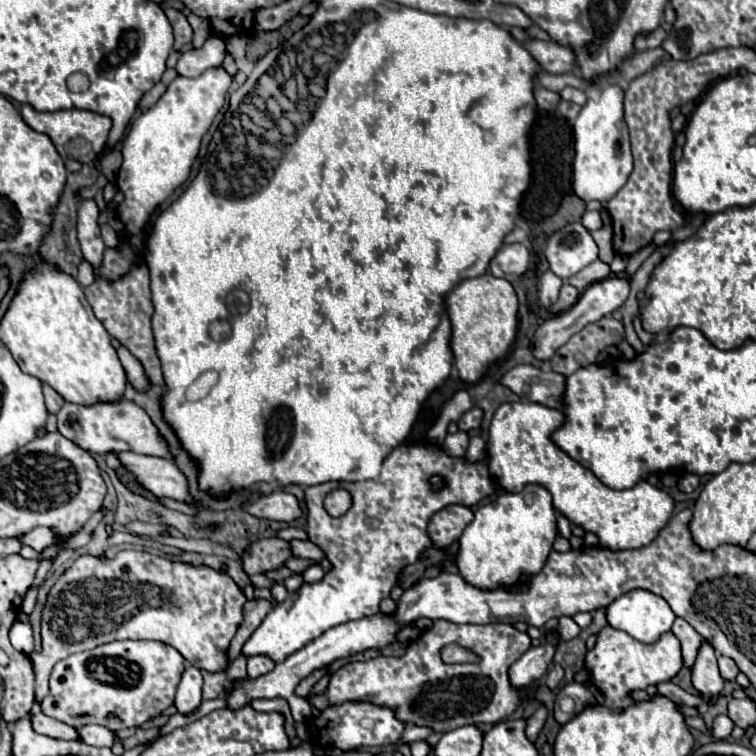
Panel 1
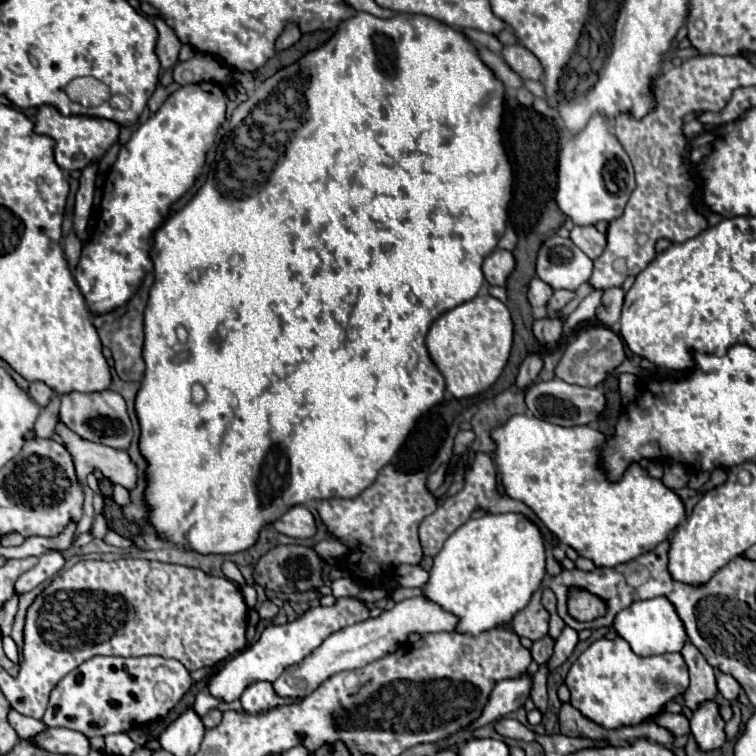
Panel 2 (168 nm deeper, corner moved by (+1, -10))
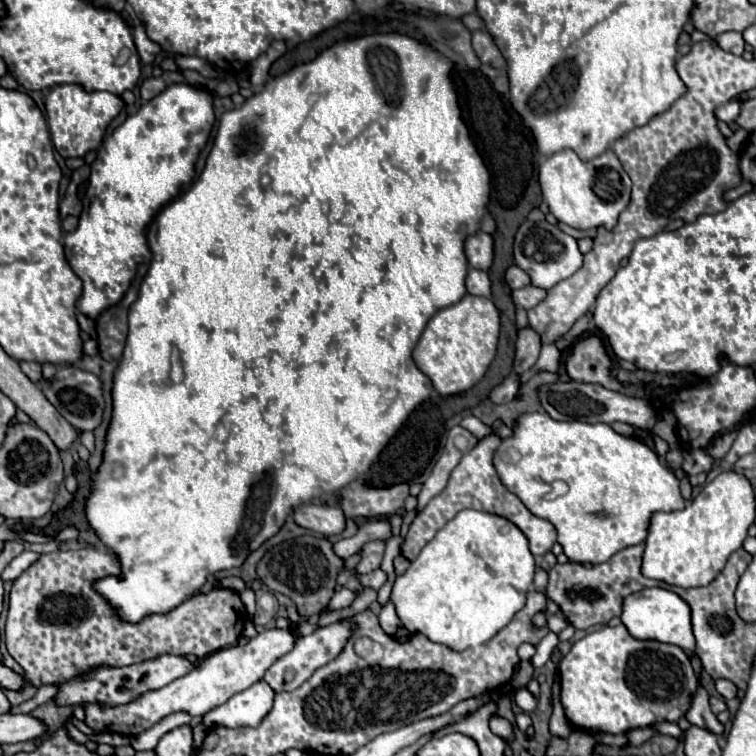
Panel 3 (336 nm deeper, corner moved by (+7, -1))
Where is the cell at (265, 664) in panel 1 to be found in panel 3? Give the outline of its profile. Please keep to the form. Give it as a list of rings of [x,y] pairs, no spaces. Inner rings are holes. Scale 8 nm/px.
[[[257,681],[249,689],[233,695],[227,703],[205,713],[201,723],[207,729],[257,727],[263,721],[263,717],[271,711],[273,695],[275,695],[275,691],[271,691],[271,687],[267,687],[265,681]]]

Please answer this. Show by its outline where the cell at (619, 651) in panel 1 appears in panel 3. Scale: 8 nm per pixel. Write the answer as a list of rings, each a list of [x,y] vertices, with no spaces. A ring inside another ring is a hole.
[[[605,625],[605,627],[601,627],[599,631],[593,631],[593,633],[585,635],[583,639],[579,639],[579,641],[571,647],[571,651],[561,659],[559,671],[561,671],[561,695],[559,695],[559,697],[561,697],[561,705],[563,705],[565,719],[571,723],[573,729],[577,729],[577,731],[581,731],[581,729],[589,731],[589,729],[591,729],[593,733],[629,733],[629,731],[633,731],[633,729],[651,727],[651,725],[663,723],[663,721],[677,723],[677,721],[687,713],[687,707],[691,707],[691,695],[695,695],[695,691],[697,691],[699,685],[701,685],[699,679],[697,679],[697,675],[695,675],[695,671],[693,671],[693,667],[691,667],[689,655],[687,655],[681,647],[677,647],[677,645],[667,645],[667,643],[659,643],[659,641],[651,641],[651,639],[639,641],[639,639],[631,637],[629,631],[627,631],[627,627],[623,627],[623,625],[619,625],[619,627],[609,627],[609,625]]]

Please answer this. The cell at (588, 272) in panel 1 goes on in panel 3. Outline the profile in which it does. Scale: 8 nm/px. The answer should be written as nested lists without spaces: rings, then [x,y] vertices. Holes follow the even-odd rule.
[[[527,285],[527,287],[523,287],[523,289],[511,291],[511,297],[513,297],[513,303],[515,303],[517,307],[531,309],[531,307],[535,307],[539,301],[545,299],[545,291],[539,289],[539,287]]]

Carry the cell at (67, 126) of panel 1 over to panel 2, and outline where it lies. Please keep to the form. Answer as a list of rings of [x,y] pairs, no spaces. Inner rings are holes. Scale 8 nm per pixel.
[[[41,106],[35,116],[35,132],[55,140],[55,160],[63,170],[83,170],[93,160],[99,160],[111,144],[117,142],[119,126],[111,120],[89,116],[61,116],[53,106]]]

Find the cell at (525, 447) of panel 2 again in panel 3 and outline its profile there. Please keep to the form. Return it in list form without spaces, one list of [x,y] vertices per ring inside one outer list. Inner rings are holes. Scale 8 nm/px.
[[[525,413],[519,417],[513,437],[501,441],[493,463],[501,483],[515,493],[533,515],[555,525],[557,543],[573,563],[605,563],[617,551],[645,541],[647,521],[653,513],[685,507],[679,493],[679,479],[659,461],[657,453],[633,437],[619,435],[607,423],[565,423],[551,419],[547,413]]]

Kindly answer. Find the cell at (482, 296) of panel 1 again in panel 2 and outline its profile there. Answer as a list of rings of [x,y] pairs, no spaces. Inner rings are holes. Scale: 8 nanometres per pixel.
[[[489,292],[443,312],[427,332],[427,350],[455,398],[469,398],[487,390],[503,372],[513,342],[509,308]]]

